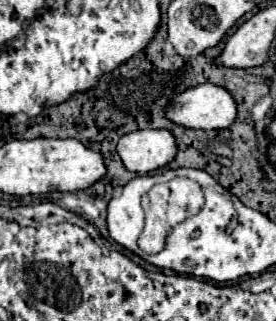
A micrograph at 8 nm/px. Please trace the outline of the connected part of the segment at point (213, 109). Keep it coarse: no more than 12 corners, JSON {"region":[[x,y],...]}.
{"region":[[215,84],[173,96],[167,120],[183,128],[227,128],[233,96]]}

